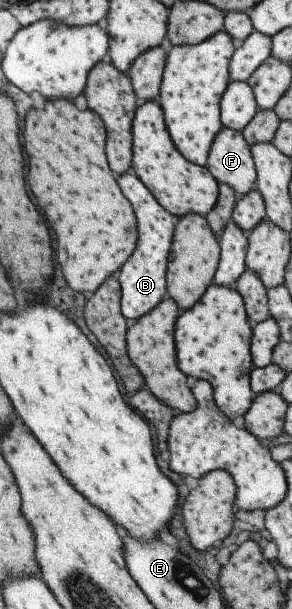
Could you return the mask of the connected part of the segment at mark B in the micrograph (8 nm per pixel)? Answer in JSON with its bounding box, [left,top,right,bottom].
[117,171,178,323]

